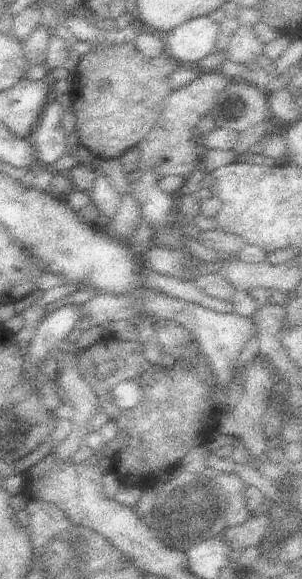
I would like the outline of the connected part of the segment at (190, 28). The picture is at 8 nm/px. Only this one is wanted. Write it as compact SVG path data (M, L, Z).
M198 17L174 29L164 43L166 49L179 63L195 68L216 48L221 31L218 17Z

